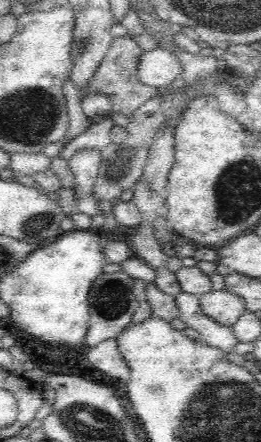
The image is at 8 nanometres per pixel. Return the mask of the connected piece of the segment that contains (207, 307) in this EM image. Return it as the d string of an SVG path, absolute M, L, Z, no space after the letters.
M211 291L200 297L201 310L217 324L232 327L245 312L244 300L225 291Z

